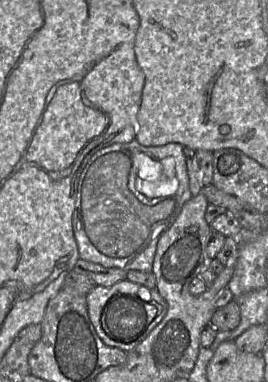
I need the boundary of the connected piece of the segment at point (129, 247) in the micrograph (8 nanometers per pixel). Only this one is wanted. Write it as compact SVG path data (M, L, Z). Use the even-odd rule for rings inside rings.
M136 139L128 143L116 143L104 148L102 150L89 150L86 156L87 160L80 161L81 166L79 169L79 183L78 188L76 188L77 197L75 203L74 213L71 213L71 218L73 217L73 230L74 236L78 246L78 252L81 259L98 263L104 267L120 268L125 271L128 270L139 270L144 272L151 272L152 265L154 261L154 256L157 248L158 241L160 237L168 230L172 225L174 220L179 215L182 206L192 197L191 191L189 189L189 178L186 166L186 157L183 152L184 146L179 143L168 143L162 146L143 146L137 142ZM138 196L146 200L152 200L156 198L166 198L159 203L154 205L148 205L141 202Z

